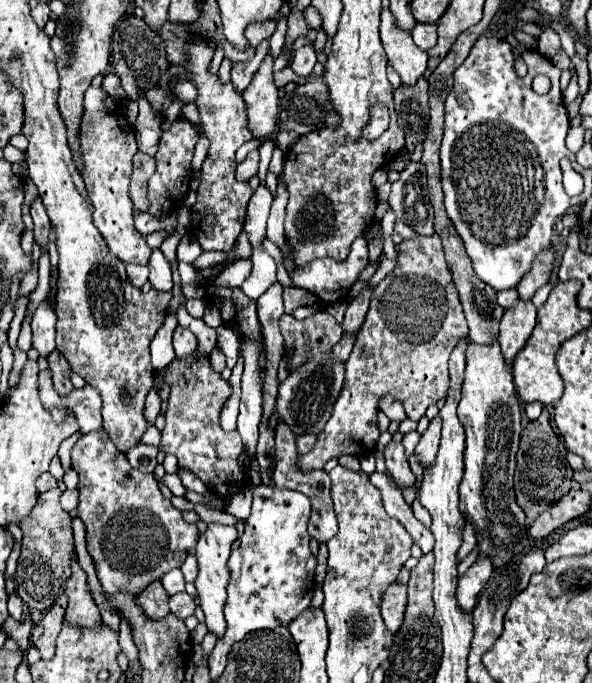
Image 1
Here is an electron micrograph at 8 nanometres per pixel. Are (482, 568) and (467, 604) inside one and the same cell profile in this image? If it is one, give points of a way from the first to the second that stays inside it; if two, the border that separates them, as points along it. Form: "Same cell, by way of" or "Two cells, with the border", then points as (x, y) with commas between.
Same cell, by way of (472, 574)

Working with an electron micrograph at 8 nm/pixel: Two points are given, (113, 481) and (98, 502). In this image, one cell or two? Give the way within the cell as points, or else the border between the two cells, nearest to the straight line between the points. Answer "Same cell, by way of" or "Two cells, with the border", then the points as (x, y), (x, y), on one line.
Same cell, by way of (107, 492)

